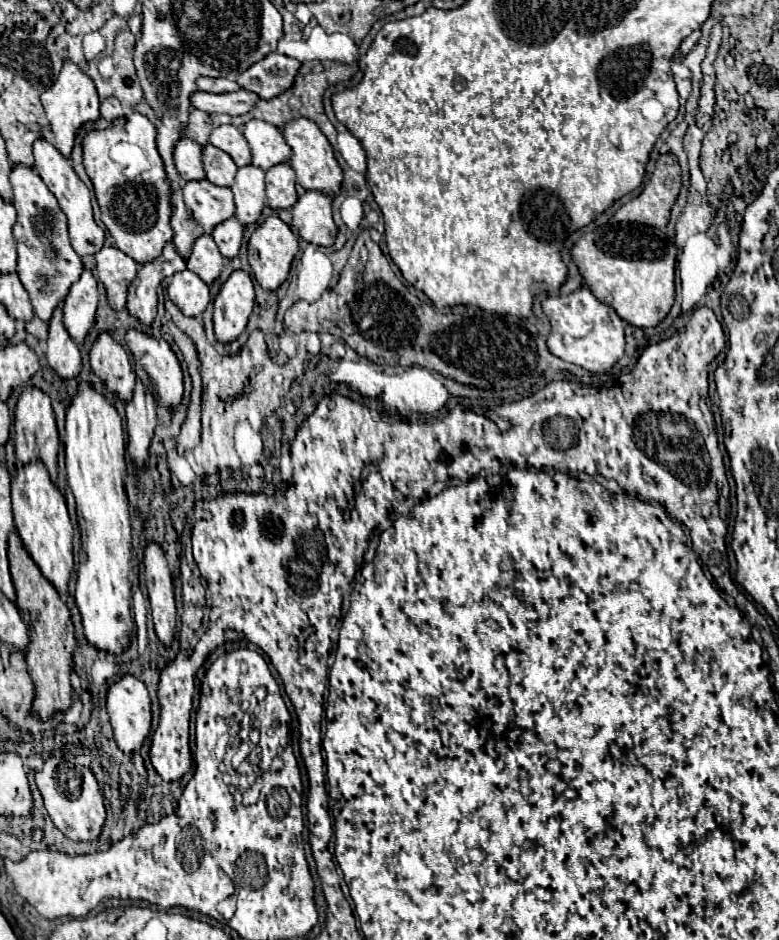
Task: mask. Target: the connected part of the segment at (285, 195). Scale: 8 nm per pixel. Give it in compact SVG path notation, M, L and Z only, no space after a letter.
M289 163L273 165L265 175L267 203L271 209L287 209L297 203L295 171Z

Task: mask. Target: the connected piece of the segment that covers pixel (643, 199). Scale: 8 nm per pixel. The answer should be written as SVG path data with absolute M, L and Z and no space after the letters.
M661 155L655 163L655 171L643 191L625 203L617 213L617 221L643 223L651 227L665 227L669 211L681 189L681 169L673 155Z

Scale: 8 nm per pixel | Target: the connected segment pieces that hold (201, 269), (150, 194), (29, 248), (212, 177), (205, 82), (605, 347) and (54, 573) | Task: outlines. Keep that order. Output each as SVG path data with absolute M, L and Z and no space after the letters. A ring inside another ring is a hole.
M201 235L195 239L191 255L187 259L187 269L197 273L205 283L213 283L223 267L223 257L211 235Z
M129 111L127 115L119 117L109 129L91 129L83 137L83 165L93 181L95 197L101 209L101 221L105 223L107 231L115 239L115 245L127 253L137 263L149 263L157 259L165 247L167 241L173 237L171 229L171 185L167 181L167 173L163 169L163 159L159 157L157 145L155 145L157 129L155 125L141 113ZM121 141L139 145L151 167L143 171L139 177L129 179L123 177L125 167L115 163L109 157L109 149Z
M15 165L11 171L11 187L15 193L13 205L17 209L17 223L13 227L19 255L17 273L31 297L35 315L43 321L49 321L55 305L65 299L69 287L81 277L83 263L69 243L67 217L57 205L55 195L37 175L37 171L27 165Z
M209 143L209 145L203 147L203 165L205 165L207 179L211 183L223 185L223 187L233 185L237 165L235 165L235 161L231 161L229 153L223 153L219 147Z
M199 77L197 81L197 89L201 91L207 91L207 93L229 93L229 91L237 91L241 89L235 81L229 81L229 79L223 79L223 77Z
M579 287L577 291L561 297L545 297L543 313L551 321L551 333L547 337L547 347L555 357L579 365L593 373L603 373L611 369L621 357L625 349L625 321L605 303L597 301L595 295L587 287Z
M41 459L31 461L17 469L17 475L11 483L11 499L13 499L13 515L17 533L29 551L31 559L37 563L41 573L51 581L51 585L65 597L67 583L73 573L73 525L69 521L65 497L61 489L51 481L47 467Z

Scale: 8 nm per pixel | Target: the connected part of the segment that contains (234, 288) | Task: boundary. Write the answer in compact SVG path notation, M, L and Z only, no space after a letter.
M233 271L215 297L215 337L229 343L241 335L255 305L255 289L247 271Z

